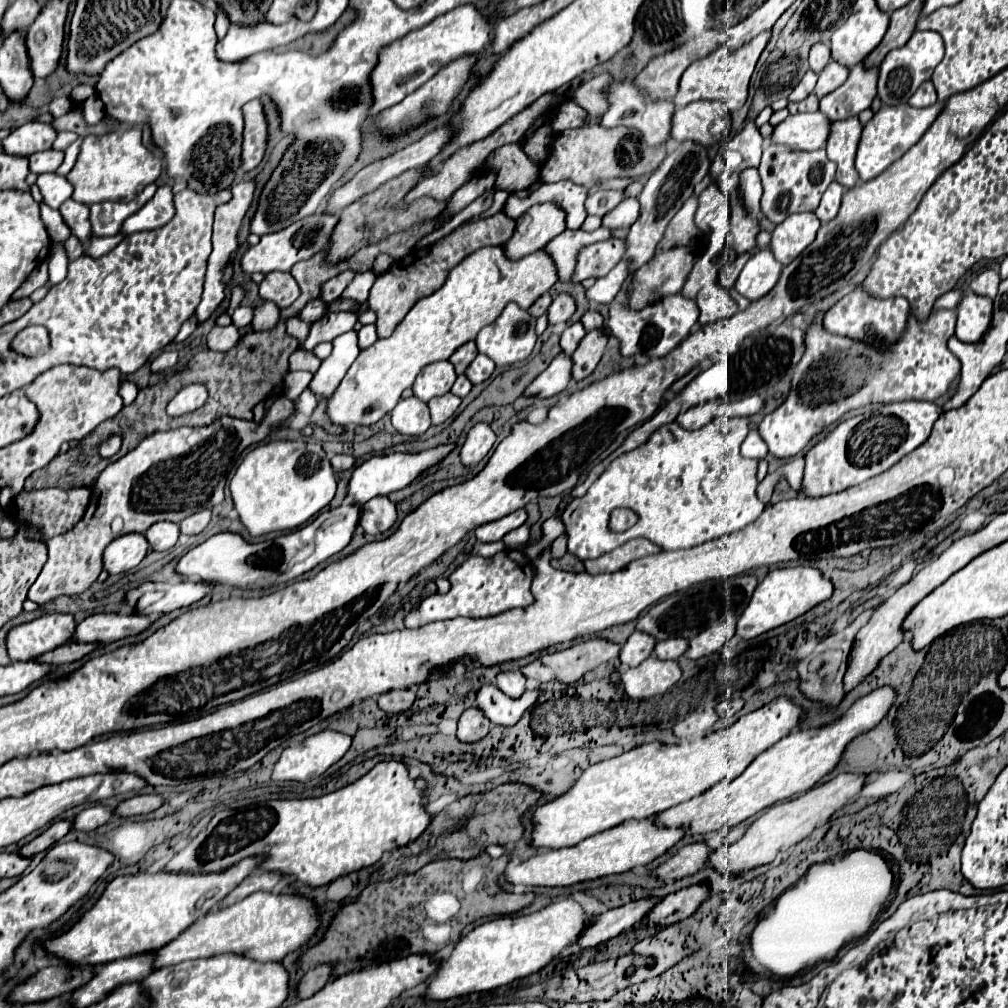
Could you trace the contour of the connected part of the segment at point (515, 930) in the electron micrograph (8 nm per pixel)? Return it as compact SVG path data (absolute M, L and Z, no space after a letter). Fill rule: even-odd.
M573 896L557 898L543 910L527 916L503 916L489 920L459 940L451 956L443 960L441 968L431 978L425 996L435 1000L449 1000L469 992L495 990L499 986L511 984L513 980L535 974L551 960L561 956L561 952L577 944L583 928L593 924L593 920L595 916L587 914Z

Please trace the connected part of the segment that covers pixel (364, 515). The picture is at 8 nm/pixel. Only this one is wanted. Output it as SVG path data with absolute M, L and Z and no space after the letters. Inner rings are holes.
M377 496L377 498L369 500L365 506L361 506L359 526L365 532L377 536L377 534L389 530L393 526L395 518L397 518L395 504L387 496Z

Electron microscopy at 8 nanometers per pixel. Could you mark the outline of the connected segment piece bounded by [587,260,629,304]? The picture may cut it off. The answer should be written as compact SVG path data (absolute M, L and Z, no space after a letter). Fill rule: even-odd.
M623 260L605 278L599 278L587 290L587 298L593 302L599 302L599 304L609 304L617 296L617 292L621 290L627 274L629 274L629 264L625 264L625 260Z

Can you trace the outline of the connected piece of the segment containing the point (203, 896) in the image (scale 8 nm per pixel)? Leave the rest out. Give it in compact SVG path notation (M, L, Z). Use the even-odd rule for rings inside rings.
M249 856L243 858L241 862L233 864L233 868L225 868L221 872L165 872L159 870L155 874L135 874L135 876L117 876L103 892L103 896L97 900L97 904L83 914L83 918L63 936L47 940L45 948L47 952L55 954L55 956L63 956L69 964L91 964L91 966L99 966L99 964L107 964L119 958L127 958L127 956L135 956L153 948L163 948L167 942L171 942L173 938L177 938L181 932L185 932L185 928L189 928L193 922L197 922L199 918L203 918L211 908L215 908L233 888L237 888L237 884L241 884L241 880L245 880L245 876L249 876L253 870L257 870L263 864L263 856Z

